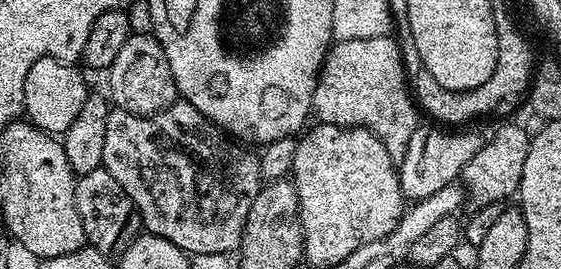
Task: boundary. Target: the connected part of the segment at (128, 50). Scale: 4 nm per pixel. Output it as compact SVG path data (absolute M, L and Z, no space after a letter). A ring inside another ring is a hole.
M132 34L125 42L125 46L121 46L117 58L113 58L106 76L107 84L111 87L110 103L134 116L157 114L170 104L174 104L179 96L173 70L169 70L169 58L165 58L165 50L161 50L158 40L151 34L146 36Z

